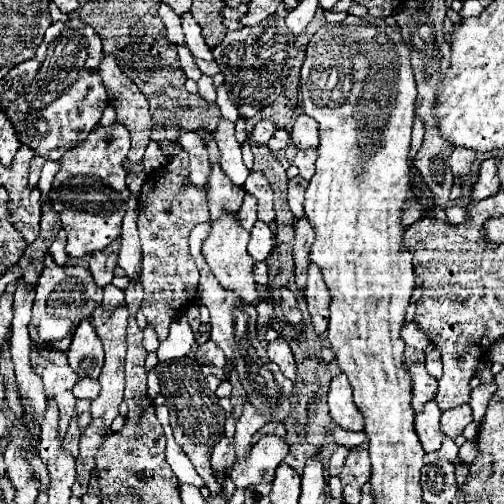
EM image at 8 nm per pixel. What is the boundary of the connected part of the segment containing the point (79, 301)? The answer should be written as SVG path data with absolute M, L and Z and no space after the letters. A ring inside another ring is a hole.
M46 255L44 271L36 285L36 299L32 307L30 337L40 349L68 351L76 325L90 317L92 311L102 303L102 287L98 287L84 267L60 267L50 255Z

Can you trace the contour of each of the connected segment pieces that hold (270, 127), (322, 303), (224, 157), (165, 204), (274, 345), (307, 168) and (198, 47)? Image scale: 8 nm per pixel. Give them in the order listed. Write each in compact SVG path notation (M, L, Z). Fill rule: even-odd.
M260 121L260 123L256 123L256 127L252 131L252 139L260 145L266 145L268 139L274 135L274 131L276 131L274 121Z
M310 265L310 271L308 271L306 303L308 303L308 311L310 311L310 317L312 317L314 331L318 335L322 335L328 329L330 293L328 293L328 287L324 285L324 281L320 277L320 269L316 269L314 265Z
M220 119L218 127L214 131L214 139L218 143L220 149L220 165L224 169L224 173L236 183L236 185L244 185L246 177L250 175L248 167L242 161L242 153L240 153L240 143L234 137L234 123L228 119Z
M187 152L173 156L154 176L142 185L138 203L138 231L144 253L140 273L144 285L142 313L148 325L154 327L158 339L164 341L164 337L168 337L168 325L194 303L200 273L188 251L188 235L198 223L210 221L210 211L206 187L200 191L189 179Z
M282 337L268 343L268 357L280 367L280 371L288 379L292 379L292 381L296 379L296 363L294 363L294 357L292 357L292 351L290 351L288 343Z
M306 149L306 151L298 151L292 163L298 167L304 179L310 179L314 175L314 161L316 161L316 149Z
M186 13L182 17L182 27L184 27L184 33L186 33L186 45L192 51L192 55L198 57L198 59L204 59L204 61L214 61L212 49L206 45L202 31L200 31L200 25L194 21L194 17L190 13Z

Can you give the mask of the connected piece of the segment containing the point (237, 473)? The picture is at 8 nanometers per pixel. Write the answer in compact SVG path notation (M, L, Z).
M264 435L252 445L252 451L246 461L234 463L228 471L228 477L234 481L236 489L244 489L254 483L272 481L276 467L288 455L288 445L282 437Z

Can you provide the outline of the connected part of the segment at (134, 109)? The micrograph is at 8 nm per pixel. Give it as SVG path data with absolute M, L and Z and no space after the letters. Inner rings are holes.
M104 55L102 63L100 63L100 77L106 85L106 93L108 93L108 103L114 107L116 111L116 123L124 125L130 133L130 139L132 139L132 145L130 145L130 151L128 151L128 161L132 163L138 163L142 161L144 157L144 149L146 145L150 143L150 129L152 129L152 117L150 117L150 111L148 111L148 101L146 97L138 91L136 83L130 81L122 71L120 67L116 65L116 61L108 55Z

